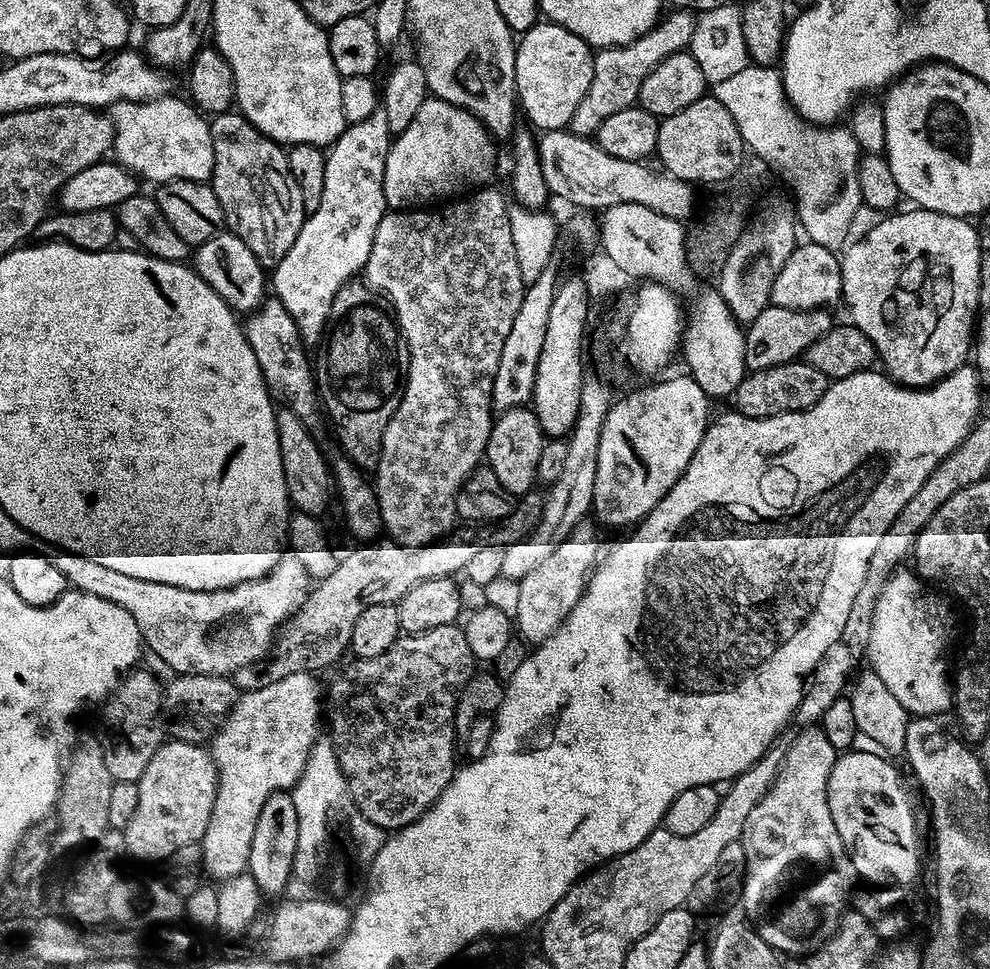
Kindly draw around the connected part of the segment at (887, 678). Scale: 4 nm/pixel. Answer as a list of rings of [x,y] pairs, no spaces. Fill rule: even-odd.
[[[904,569],[892,574],[879,595],[871,620],[868,658],[909,715],[936,718],[954,706],[954,684],[945,656],[950,644],[950,608],[911,569]]]

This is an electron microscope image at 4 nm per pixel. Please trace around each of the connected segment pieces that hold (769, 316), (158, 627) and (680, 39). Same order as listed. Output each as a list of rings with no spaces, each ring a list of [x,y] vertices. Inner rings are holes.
[[[771,305],[747,325],[744,332],[745,369],[749,373],[761,372],[770,366],[791,364],[799,361],[807,353],[808,348],[822,338],[834,326],[831,311],[816,309],[784,309]]]
[[[63,550],[53,555],[52,561],[54,566],[58,566],[58,570],[62,570],[62,574],[75,591],[98,594],[98,598],[106,598],[106,602],[114,602],[125,608],[134,618],[134,622],[138,622],[138,630],[150,652],[152,648],[154,655],[161,656],[173,668],[173,673],[186,676],[206,674],[231,677],[233,674],[239,674],[246,666],[264,659],[272,651],[284,623],[304,605],[310,591],[309,574],[294,554],[281,555],[280,560],[262,578],[247,580],[238,586],[222,590],[186,590],[182,586],[166,586],[162,582],[130,578],[130,574],[106,570],[106,566],[94,562],[94,558]]]
[[[672,10],[669,13],[669,16],[668,13],[661,15],[656,26],[634,42],[599,49],[593,55],[594,76],[591,78],[586,97],[582,98],[577,109],[574,110],[569,131],[576,136],[595,135],[598,126],[606,118],[631,107],[639,99],[641,84],[646,74],[650,74],[650,70],[658,66],[658,62],[662,62],[670,54],[685,51],[691,45],[696,16],[688,10]]]

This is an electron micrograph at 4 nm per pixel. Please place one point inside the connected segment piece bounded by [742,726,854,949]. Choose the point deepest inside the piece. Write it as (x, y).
(791, 842)

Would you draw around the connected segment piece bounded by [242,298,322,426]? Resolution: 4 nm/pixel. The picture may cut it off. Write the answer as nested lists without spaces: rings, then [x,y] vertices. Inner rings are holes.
[[[265,299],[264,303],[243,321],[242,327],[260,363],[268,395],[280,408],[294,410],[294,414],[298,414],[304,424],[316,426],[320,420],[322,405],[314,375],[314,364],[310,356],[308,360],[309,349],[300,336],[299,326],[294,322],[294,318],[290,318],[290,310],[286,310],[286,306],[282,306],[278,299]]]

